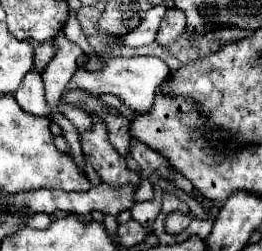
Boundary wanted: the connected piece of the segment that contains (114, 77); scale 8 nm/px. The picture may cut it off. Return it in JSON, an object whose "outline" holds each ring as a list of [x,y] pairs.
{"outline":[[[111,57],[111,59],[101,59],[101,69],[97,71],[87,71],[87,69],[77,69],[63,93],[69,91],[83,91],[89,95],[113,95],[121,99],[129,109],[133,111],[147,111],[151,109],[155,87],[163,83],[163,79],[169,75],[169,67],[165,61],[157,57]]]}

